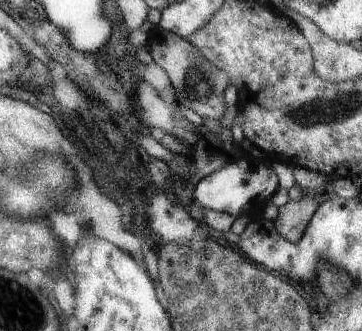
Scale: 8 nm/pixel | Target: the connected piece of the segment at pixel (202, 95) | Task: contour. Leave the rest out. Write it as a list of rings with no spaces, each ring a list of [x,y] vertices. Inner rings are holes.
[[[155,26],[148,32],[145,46],[150,49],[153,61],[168,74],[174,89],[175,102],[179,108],[182,110],[190,108],[201,118],[206,116],[206,118],[219,121],[223,118],[225,114],[223,96],[224,92],[230,88],[229,76],[226,72],[209,63],[193,44],[159,26]]]

